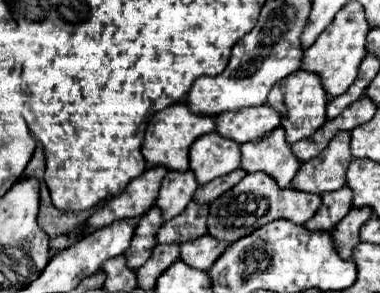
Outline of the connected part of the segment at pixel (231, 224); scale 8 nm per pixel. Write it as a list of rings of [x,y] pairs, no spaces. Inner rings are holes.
[[[263,172],[247,174],[237,186],[233,186],[229,192],[225,192],[219,200],[211,202],[209,216],[207,216],[207,234],[215,240],[225,242],[237,242],[243,236],[249,236],[251,232],[259,230],[261,226],[273,222],[273,220],[289,220],[293,224],[305,224],[321,206],[321,196],[313,196],[309,192],[297,192],[293,188],[277,188],[271,176],[265,176]]]

